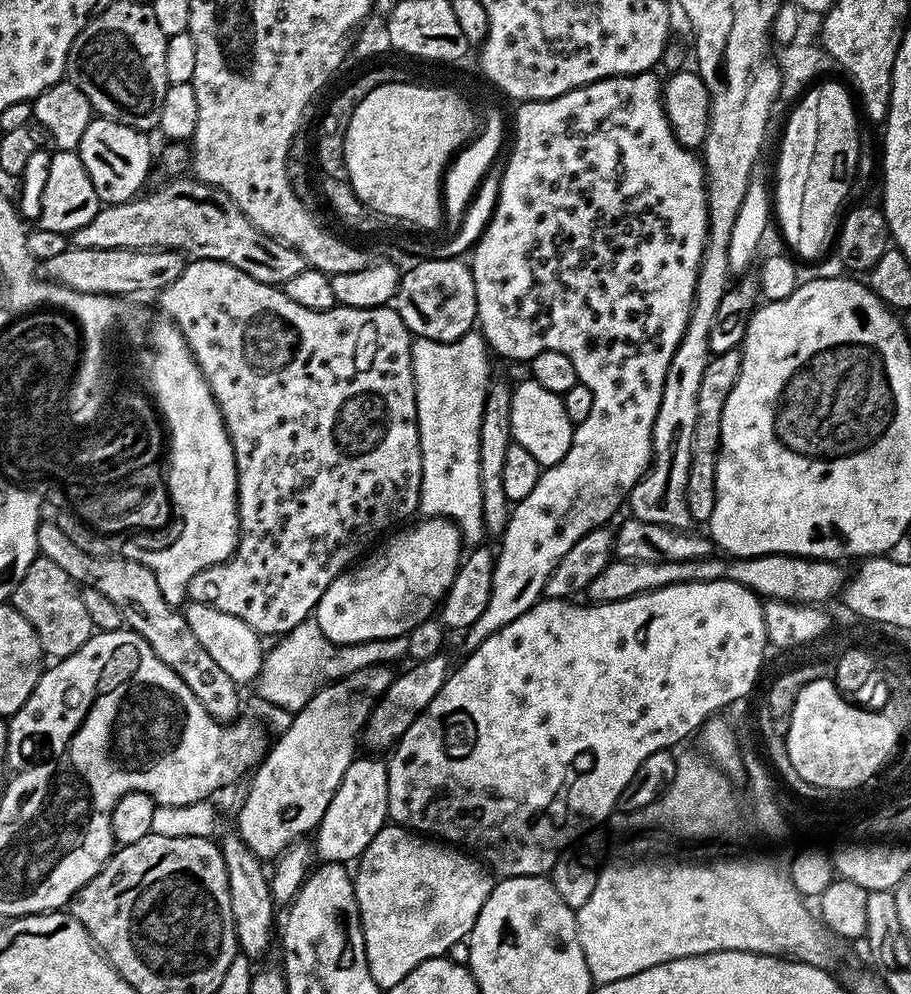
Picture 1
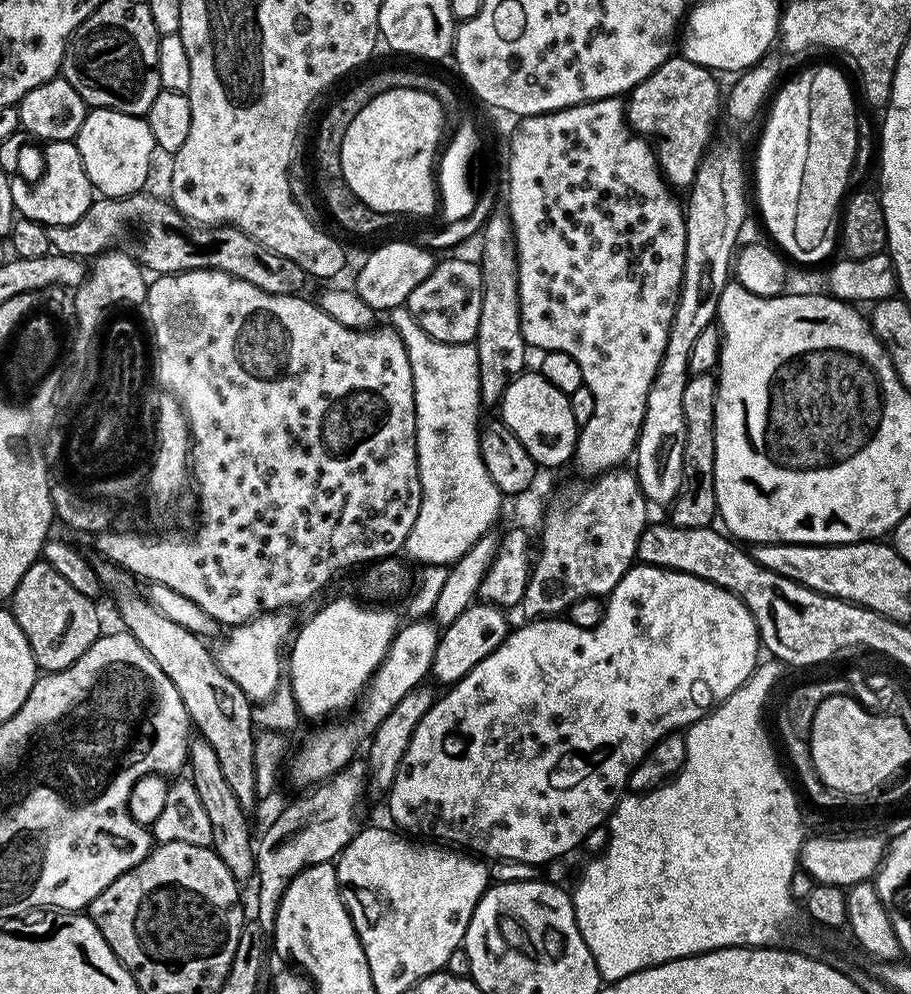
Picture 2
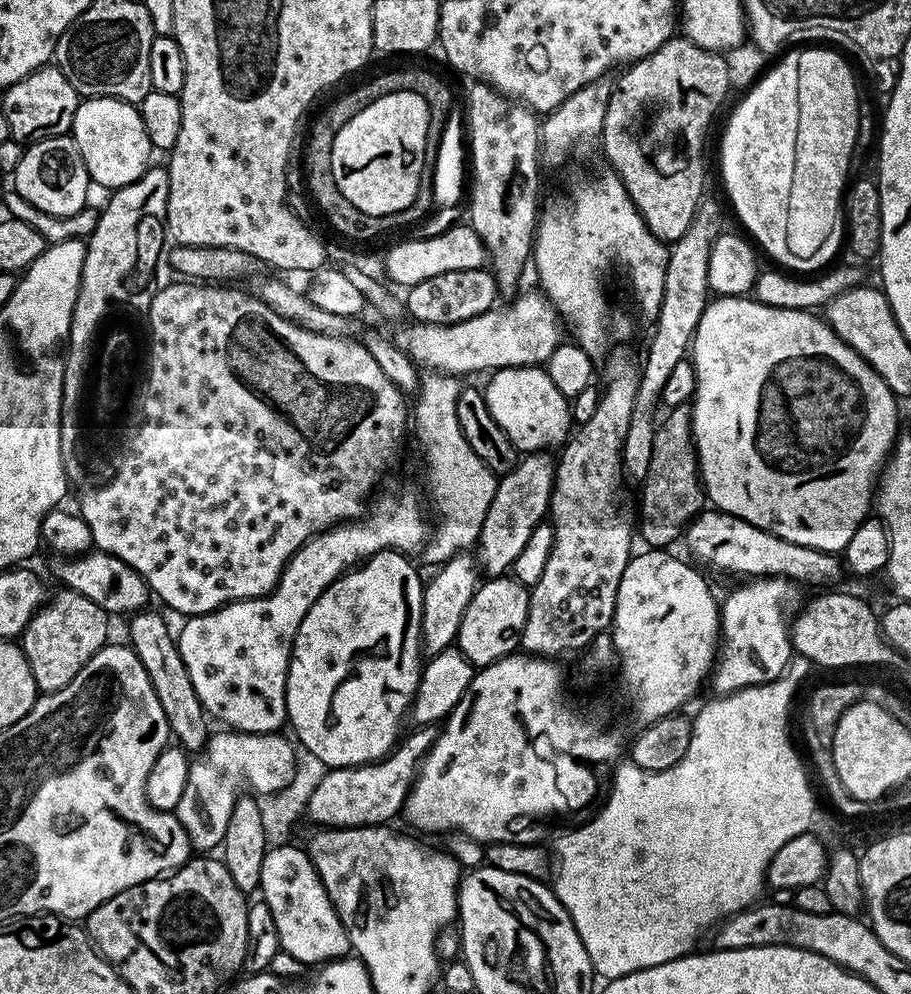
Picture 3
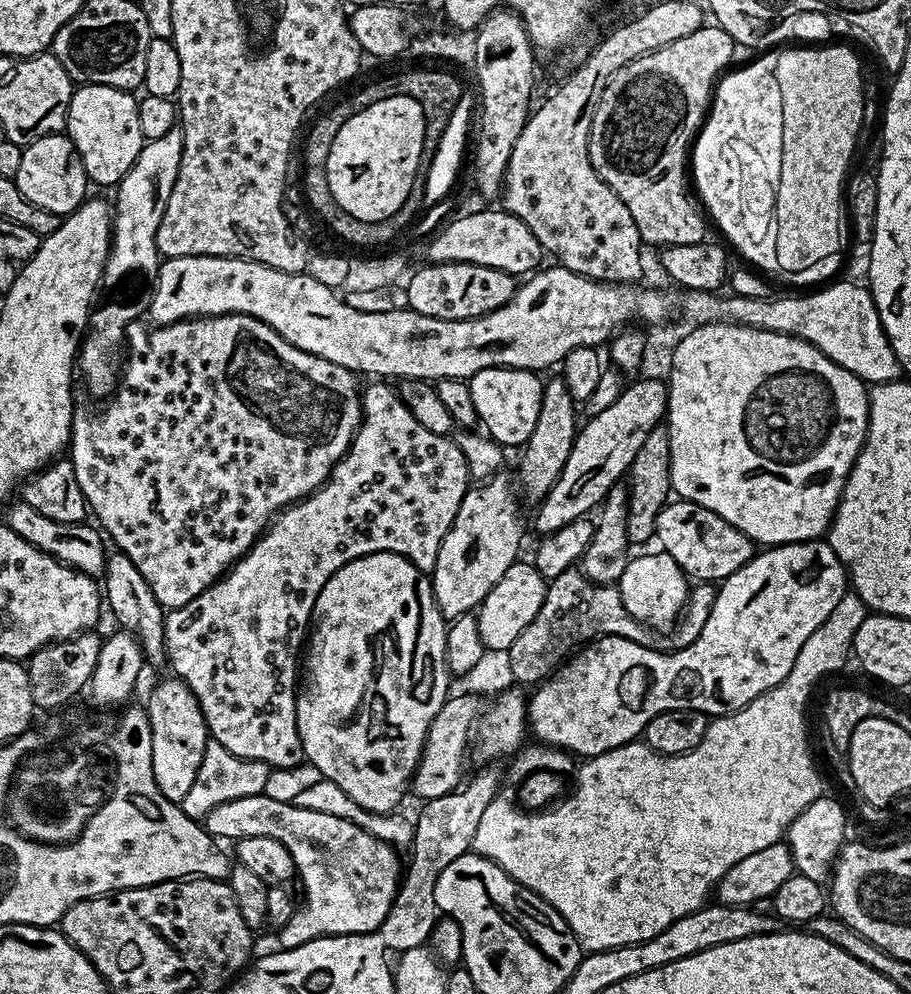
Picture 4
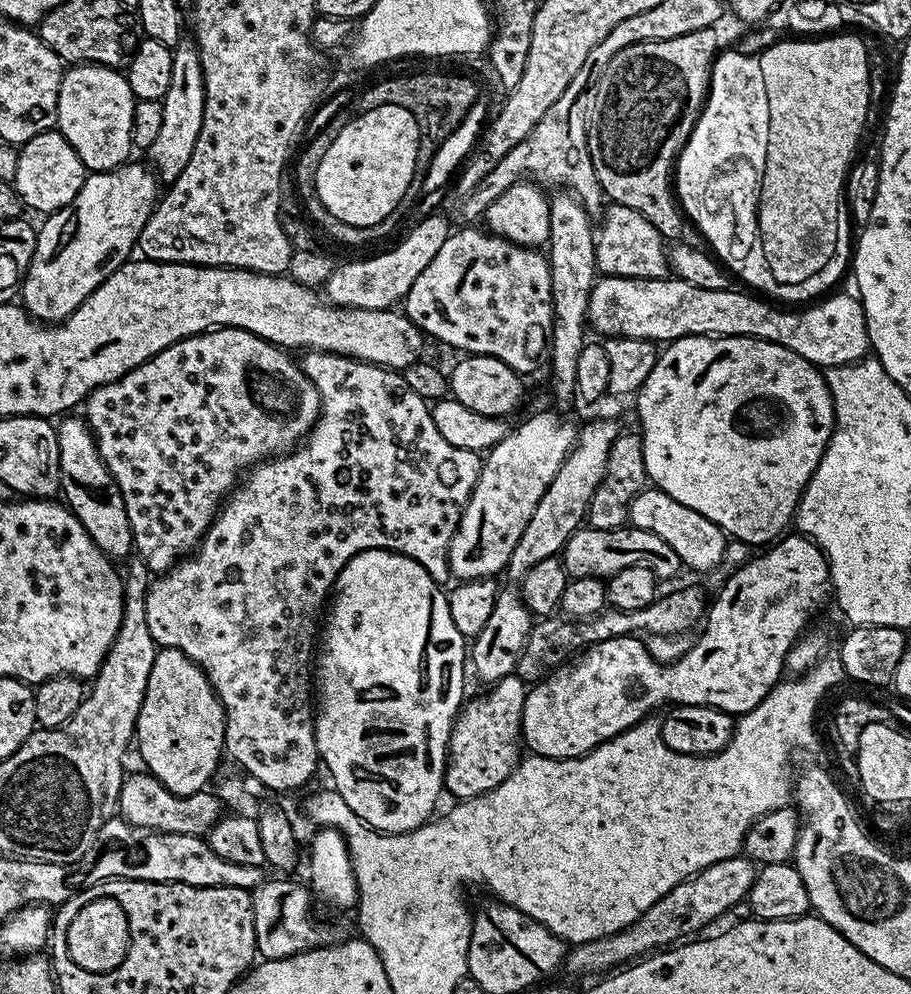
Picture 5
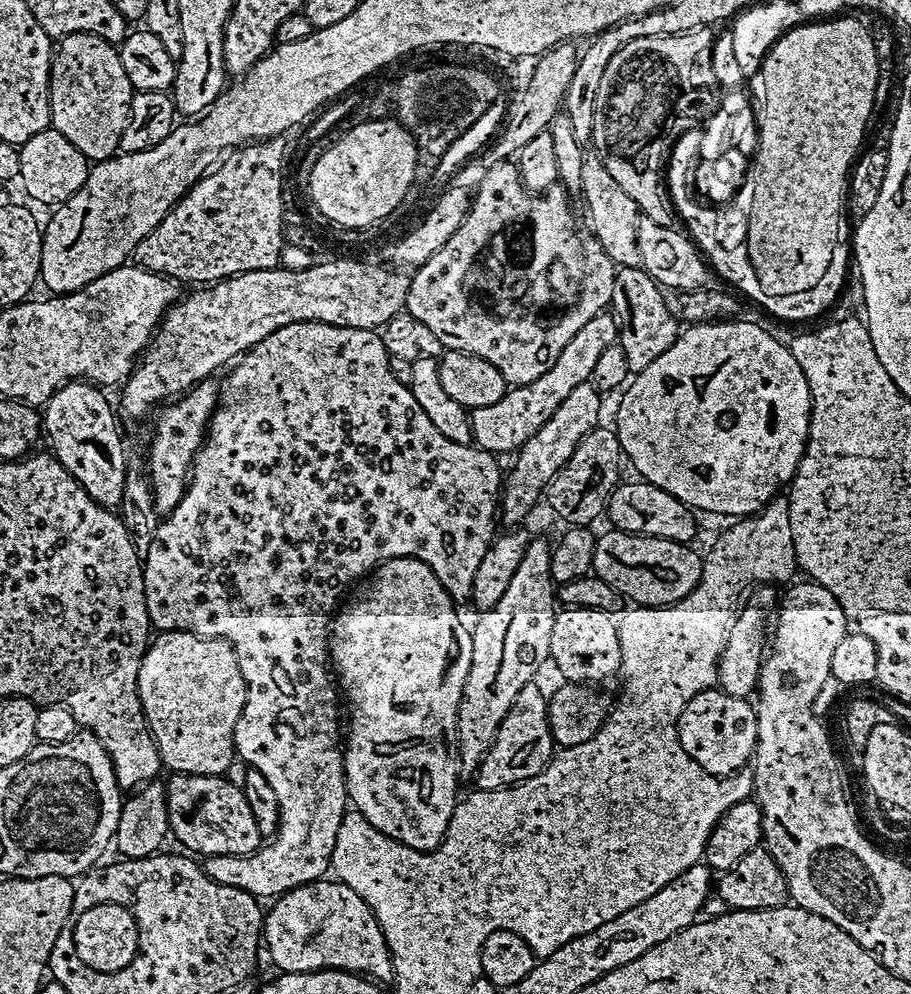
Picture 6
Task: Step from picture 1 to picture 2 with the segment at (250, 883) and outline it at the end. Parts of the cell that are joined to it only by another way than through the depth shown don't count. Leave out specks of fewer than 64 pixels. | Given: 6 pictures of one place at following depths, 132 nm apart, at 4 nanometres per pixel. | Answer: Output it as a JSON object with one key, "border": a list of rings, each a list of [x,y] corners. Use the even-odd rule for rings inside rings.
{"border":[[[192,738],[188,742],[187,771],[194,790],[198,790],[198,798],[202,798],[202,810],[206,810],[206,818],[210,818],[212,843],[210,847],[226,862],[230,874],[234,874],[237,882],[251,881],[256,870],[256,850],[254,847],[254,834],[248,830],[248,822],[244,818],[246,810],[234,798],[234,790],[226,783],[222,774],[222,765],[218,763],[218,754],[214,754],[210,742],[201,738]]]}

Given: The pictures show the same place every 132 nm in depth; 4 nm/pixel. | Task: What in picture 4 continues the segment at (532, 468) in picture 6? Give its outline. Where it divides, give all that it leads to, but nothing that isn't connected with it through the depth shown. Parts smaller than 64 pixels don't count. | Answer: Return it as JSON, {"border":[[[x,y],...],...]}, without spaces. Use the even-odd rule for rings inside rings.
{"border":[[[504,474],[489,476],[487,480],[469,487],[446,538],[442,538],[438,562],[430,573],[432,593],[445,621],[475,613],[486,594],[494,590],[502,574],[517,563],[519,556],[516,555],[523,540],[524,524],[520,521],[516,492]]]}

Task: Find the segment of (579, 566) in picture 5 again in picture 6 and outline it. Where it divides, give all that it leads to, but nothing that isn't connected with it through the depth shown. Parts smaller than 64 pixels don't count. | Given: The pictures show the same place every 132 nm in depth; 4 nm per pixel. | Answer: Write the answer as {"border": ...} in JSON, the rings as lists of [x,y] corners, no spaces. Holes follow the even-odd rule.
{"border":[[[607,531],[596,536],[591,571],[633,605],[663,608],[666,604],[677,604],[700,581],[704,561],[701,553],[695,552],[695,547],[685,546],[677,540]]]}

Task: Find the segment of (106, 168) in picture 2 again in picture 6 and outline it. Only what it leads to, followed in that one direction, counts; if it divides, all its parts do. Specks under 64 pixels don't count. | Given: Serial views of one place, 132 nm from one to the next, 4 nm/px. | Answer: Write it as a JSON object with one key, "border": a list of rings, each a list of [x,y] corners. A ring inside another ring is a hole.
{"border":[[[94,34],[59,37],[52,53],[52,76],[48,80],[51,127],[58,129],[90,162],[117,155],[133,91],[126,70],[122,70],[120,53],[113,45]]]}

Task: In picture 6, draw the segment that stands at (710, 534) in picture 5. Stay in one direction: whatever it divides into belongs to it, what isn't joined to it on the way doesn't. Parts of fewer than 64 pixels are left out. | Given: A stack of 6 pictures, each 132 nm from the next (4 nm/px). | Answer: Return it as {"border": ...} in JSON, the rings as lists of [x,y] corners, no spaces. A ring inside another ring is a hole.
{"border":[[[621,482],[609,494],[606,505],[606,520],[612,523],[609,525],[617,532],[666,538],[677,540],[685,546],[691,545],[696,536],[696,520],[692,517],[695,515],[666,490],[647,482],[635,483]]]}

